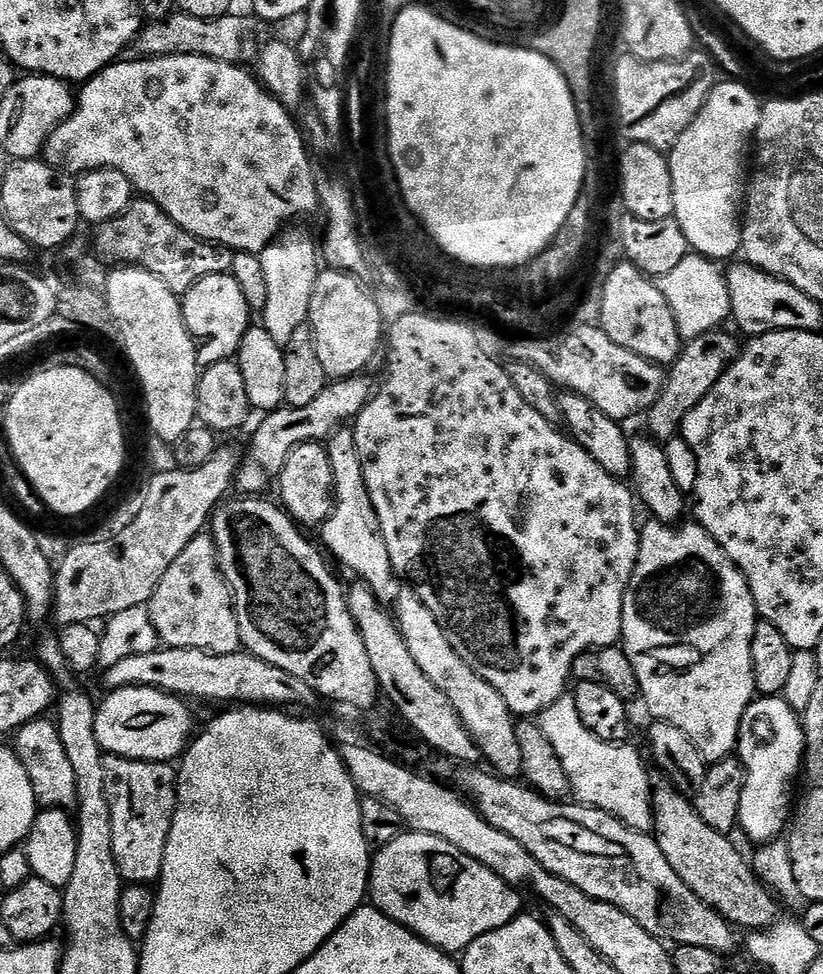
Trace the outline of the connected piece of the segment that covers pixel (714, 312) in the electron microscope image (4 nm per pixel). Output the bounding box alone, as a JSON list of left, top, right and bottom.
[658,254,732,342]

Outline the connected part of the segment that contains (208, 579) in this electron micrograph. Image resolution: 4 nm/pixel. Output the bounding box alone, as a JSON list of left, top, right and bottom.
[146,535,241,655]

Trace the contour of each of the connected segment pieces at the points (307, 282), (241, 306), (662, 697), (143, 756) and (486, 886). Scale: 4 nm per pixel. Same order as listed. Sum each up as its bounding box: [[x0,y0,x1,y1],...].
[[258,226,322,346],[182,272,254,366],[620,519,758,761],[94,687,194,764],[368,830,522,954]]

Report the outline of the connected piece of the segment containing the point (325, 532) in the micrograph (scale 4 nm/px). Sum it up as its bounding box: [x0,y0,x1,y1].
[319,426,398,605]

